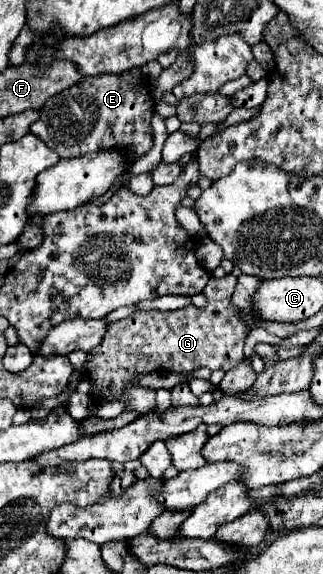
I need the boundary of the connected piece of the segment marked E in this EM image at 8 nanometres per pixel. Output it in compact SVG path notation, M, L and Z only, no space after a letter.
M131 69L121 75L95 75L91 79L83 79L49 99L41 107L41 119L31 125L31 133L57 151L59 157L81 157L115 145L137 147L131 153L133 157L139 157L149 151L151 115L153 99L149 97L145 79L139 69Z

